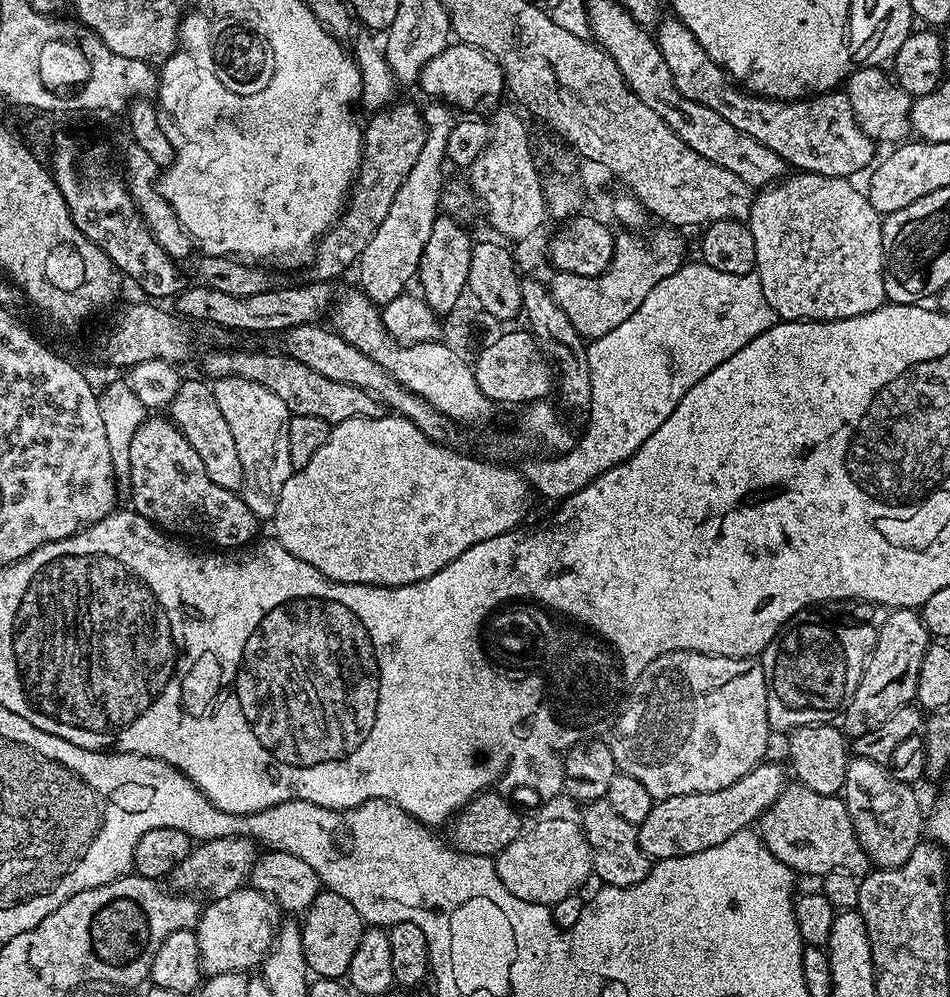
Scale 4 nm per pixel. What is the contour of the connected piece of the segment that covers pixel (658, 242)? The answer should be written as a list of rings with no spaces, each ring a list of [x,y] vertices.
[[[659,225],[656,232],[646,237],[640,232],[621,231],[615,235],[615,256],[610,266],[600,275],[578,275],[556,272],[550,280],[552,296],[558,302],[571,324],[580,336],[589,341],[608,334],[610,330],[628,318],[642,302],[650,290],[662,282],[664,277],[676,273],[685,263],[686,242],[684,234],[675,227]]]

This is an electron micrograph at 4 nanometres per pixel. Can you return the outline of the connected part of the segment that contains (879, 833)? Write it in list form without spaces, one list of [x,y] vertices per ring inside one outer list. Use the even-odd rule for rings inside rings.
[[[853,755],[848,761],[842,799],[854,822],[858,842],[876,868],[902,866],[906,858],[914,854],[914,846],[922,842],[926,816],[923,811],[920,813],[920,800],[914,789],[912,784],[894,778],[894,774],[878,766],[878,762],[870,762],[870,758]]]

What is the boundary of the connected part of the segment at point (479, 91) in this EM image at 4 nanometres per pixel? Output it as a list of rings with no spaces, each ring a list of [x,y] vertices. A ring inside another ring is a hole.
[[[459,42],[449,43],[447,48],[442,50],[420,72],[418,88],[421,88],[428,98],[439,98],[448,106],[457,104],[468,112],[491,113],[501,103],[500,100],[506,96],[506,81],[504,71],[494,57],[475,48],[469,44]],[[500,100],[500,101],[499,101]]]

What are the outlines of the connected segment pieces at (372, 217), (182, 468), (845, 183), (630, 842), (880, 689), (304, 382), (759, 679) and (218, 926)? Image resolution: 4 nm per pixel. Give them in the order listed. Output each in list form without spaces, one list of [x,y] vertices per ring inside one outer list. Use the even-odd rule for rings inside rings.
[[[412,102],[393,103],[391,106],[381,109],[375,113],[370,119],[369,124],[363,125],[364,149],[360,158],[360,169],[356,172],[356,182],[352,185],[350,199],[347,201],[346,207],[337,218],[336,223],[321,239],[320,243],[314,249],[314,259],[312,264],[311,279],[316,282],[332,282],[335,276],[340,276],[348,267],[355,265],[359,261],[362,250],[366,250],[370,238],[382,224],[384,218],[388,214],[394,196],[398,193],[402,182],[408,176],[412,166],[414,166],[418,155],[424,146],[426,124],[424,122],[423,111]]]
[[[160,414],[149,415],[138,426],[134,434],[134,442],[130,442],[130,474],[127,483],[132,483],[131,507],[139,516],[145,516],[157,528],[176,538],[193,536],[196,540],[205,540],[205,545],[215,546],[220,550],[239,550],[251,545],[257,539],[256,531],[262,528],[262,522],[246,506],[243,495],[222,490],[206,474],[206,466],[202,466],[202,458],[198,458],[198,450],[186,442],[186,438],[176,429],[171,419],[164,420]]]
[[[797,171],[796,176],[785,175],[779,182],[755,193],[752,202],[752,213],[746,221],[754,234],[754,250],[756,251],[755,275],[762,282],[762,294],[766,294],[766,302],[775,310],[781,321],[786,320],[841,320],[865,316],[878,310],[886,302],[884,294],[884,247],[882,246],[882,216],[870,206],[867,195],[852,185],[851,179],[842,176],[827,176],[817,172]]]
[[[607,798],[593,800],[585,803],[584,820],[582,827],[584,837],[592,851],[592,870],[595,879],[600,879],[601,885],[610,888],[629,888],[642,882],[642,878],[648,876],[650,871],[650,858],[640,848],[637,825],[626,822],[619,814],[614,814],[614,806],[610,806]]]
[[[894,608],[885,615],[874,650],[864,666],[862,682],[858,682],[854,698],[842,713],[842,728],[849,737],[855,738],[882,726],[899,708],[907,708],[915,701],[922,658],[926,658],[929,643],[929,630],[917,609]]]
[[[212,350],[209,356],[204,360],[205,377],[211,378],[213,381],[224,380],[227,376],[237,376],[243,380],[250,382],[258,382],[262,386],[266,386],[266,390],[270,390],[270,394],[278,394],[278,398],[282,398],[282,402],[286,402],[289,413],[298,416],[309,416],[310,418],[322,418],[329,426],[333,424],[341,424],[350,418],[374,418],[375,416],[385,415],[386,409],[380,401],[375,400],[366,390],[360,390],[358,386],[350,386],[342,382],[334,382],[330,378],[326,378],[322,374],[318,374],[314,370],[310,370],[310,366],[302,366],[302,362],[294,362],[292,356],[285,356],[279,351],[272,352],[236,352],[237,350]]]
[[[690,650],[667,652],[654,658],[654,662],[650,662],[650,666],[646,666],[646,670],[640,675],[639,683],[648,687],[648,693],[644,696],[645,704],[640,700],[632,700],[617,714],[616,720],[614,716],[614,727],[610,732],[610,735],[612,734],[610,747],[617,769],[630,774],[630,778],[638,778],[638,782],[642,782],[642,786],[646,786],[646,790],[650,790],[653,801],[659,802],[666,798],[674,798],[678,794],[710,794],[714,790],[726,790],[726,786],[730,786],[730,782],[738,782],[743,776],[750,774],[750,770],[758,767],[767,757],[764,755],[768,752],[768,736],[773,735],[773,730],[766,714],[768,687],[764,677],[764,668],[759,659],[746,656],[715,656]]]
[[[251,886],[234,890],[234,894],[226,894],[226,898],[215,898],[205,903],[194,929],[201,969],[208,976],[227,972],[247,973],[248,968],[255,969],[271,951],[281,923],[282,912],[276,901]]]

